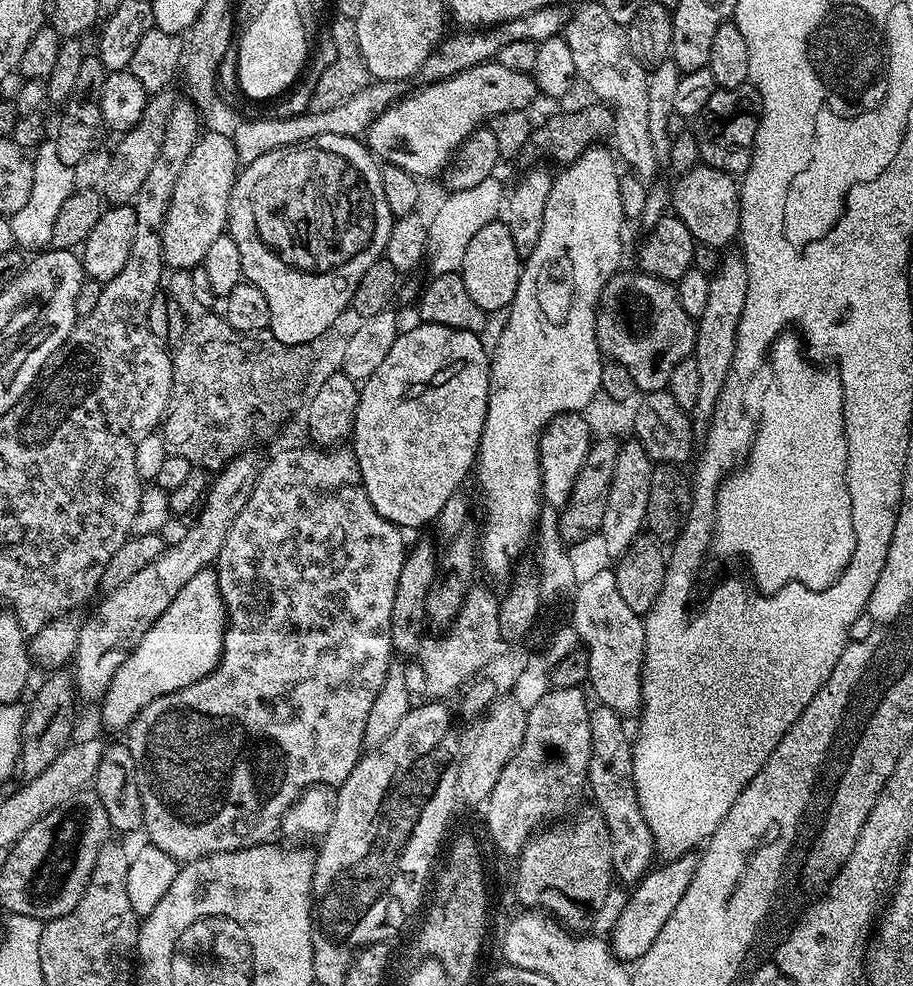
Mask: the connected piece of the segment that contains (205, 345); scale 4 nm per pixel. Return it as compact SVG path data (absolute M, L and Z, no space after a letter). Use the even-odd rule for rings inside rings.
M197 315L185 327L183 338L175 345L172 398L168 401L168 411L162 421L162 435L171 455L186 458L193 466L215 474L247 449L244 447L255 438L256 428L262 427L267 420L280 424L295 414L312 356L308 353L309 349L299 342L278 342L271 331L239 332L225 322L223 315L204 315Z

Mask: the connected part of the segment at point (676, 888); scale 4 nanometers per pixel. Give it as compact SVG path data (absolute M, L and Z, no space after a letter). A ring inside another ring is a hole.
M689 854L679 856L677 860L669 860L653 867L635 887L632 896L621 910L610 935L610 947L613 956L621 962L635 963L643 958L646 950L654 944L662 926L666 926L666 918L674 914L678 902L688 895L693 887L692 879L696 873L697 857Z

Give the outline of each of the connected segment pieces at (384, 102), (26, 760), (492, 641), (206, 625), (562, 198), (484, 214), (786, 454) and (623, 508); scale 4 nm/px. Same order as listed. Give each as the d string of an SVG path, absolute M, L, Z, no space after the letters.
M377 80L370 82L354 98L346 98L342 106L334 106L334 110L311 110L298 114L294 118L278 118L271 114L260 116L257 120L241 119L230 135L232 145L236 151L237 161L241 165L255 162L262 158L262 154L270 154L270 150L289 148L302 142L310 142L314 138L322 138L326 134L338 134L339 136L363 137L370 127L391 104L401 99L401 81Z
M57 670L45 675L40 689L33 694L32 701L26 704L18 761L18 768L25 772L25 777L42 774L42 770L46 770L46 766L50 766L50 762L54 762L54 758L58 758L58 754L62 754L73 739L72 727L76 724L78 693L73 677L66 673L67 671Z
M480 584L473 585L446 636L425 637L419 646L416 662L422 670L424 686L433 699L442 700L455 695L486 666L502 648L501 631L498 628L499 597Z
M206 567L198 574L194 574L194 578L190 578L190 582L182 586L182 590L178 590L178 598L174 598L174 602L166 606L166 610L150 626L150 630L142 634L138 646L128 655L126 662L118 666L110 686L98 702L101 722L110 731L123 733L134 722L136 715L146 706L150 706L150 702L154 702L154 698L174 694L209 676L218 666L220 656L224 652L225 627L226 609L218 586L218 578L211 567Z
M593 146L582 153L573 164L567 165L563 169L561 176L557 175L552 181L552 189L550 196L546 201L545 222L542 225L542 232L539 235L538 246L534 252L530 254L528 259L523 261L520 270L520 281L518 282L518 290L514 294L512 303L506 309L506 317L508 321L504 324L504 329L500 332L500 337L496 340L496 349L493 347L490 352L490 375L488 378L488 409L486 410L486 422L482 430L482 438L480 439L480 451L476 457L474 465L474 479L478 485L479 495L484 495L484 526L479 533L478 541L478 560L484 568L492 576L508 576L511 577L514 572L512 568L512 559L520 556L524 552L524 547L528 543L533 543L534 533L537 531L536 519L540 516L540 508L542 509L542 497L540 494L540 436L544 429L555 416L565 414L583 413L587 404L600 391L600 383L602 382L602 366L605 361L602 359L602 353L598 346L598 338L596 337L596 308L600 305L600 292L606 286L606 282L611 276L615 276L620 264L620 231L626 227L624 219L624 211L622 210L622 198L618 198L618 186L620 185L621 173L616 172L616 164L618 160L615 155L607 147Z
M493 175L486 178L486 182L478 182L478 186L470 186L470 190L448 192L445 197L445 200L440 204L440 209L433 214L432 220L430 216L428 224L429 249L426 253L426 268L429 268L429 273L432 276L460 271L462 258L466 258L466 250L470 246L474 234L478 234L478 230L482 230L482 226L490 226L490 222L494 222L501 215L506 204L506 189L504 190L503 182Z
M781 334L777 336L776 341L772 343L770 349L770 364L772 360L772 385L764 392L764 397L760 400L760 420L758 416L758 423L754 428L754 435L752 437L752 444L750 451L744 456L742 463L733 468L727 476L724 477L724 481L720 484L720 489L716 495L716 525L712 527L712 539L710 541L710 548L717 552L720 556L741 556L744 559L744 564L748 567L747 575L750 577L751 583L754 585L757 592L761 594L771 594L782 590L788 584L801 584L803 588L813 588L814 590L822 591L824 588L828 588L837 580L842 573L846 570L846 566L850 562L850 558L856 554L856 543L854 542L854 522L852 521L852 511L850 510L850 494L848 493L848 443L846 442L846 434L844 433L844 391L842 390L842 382L840 381L839 371L828 368L815 368L810 361L804 357L806 353L805 345L802 343L799 335L793 334Z
M628 439L620 444L618 450L608 505L599 529L603 541L607 543L607 549L614 558L623 556L625 550L634 542L634 538L645 531L646 501L650 499L650 474L654 467L653 460L648 457L639 440Z

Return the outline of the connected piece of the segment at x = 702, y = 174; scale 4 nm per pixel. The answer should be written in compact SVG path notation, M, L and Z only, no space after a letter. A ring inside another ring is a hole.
M703 162L694 170L679 173L676 185L670 188L671 211L690 230L697 244L724 250L740 235L740 190L737 177Z

